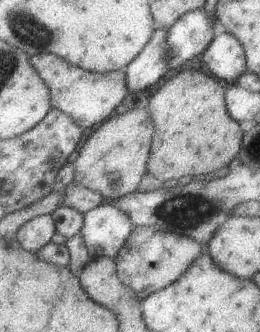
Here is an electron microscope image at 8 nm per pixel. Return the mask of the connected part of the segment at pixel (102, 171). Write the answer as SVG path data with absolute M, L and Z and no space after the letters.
M147 108L131 110L121 115L114 115L102 125L98 126L89 136L87 142L79 151L79 157L75 161L73 185L81 185L94 191L99 191L105 200L114 200L135 192L140 187L143 177L150 172L150 160L152 155L152 142L156 133L153 118Z

